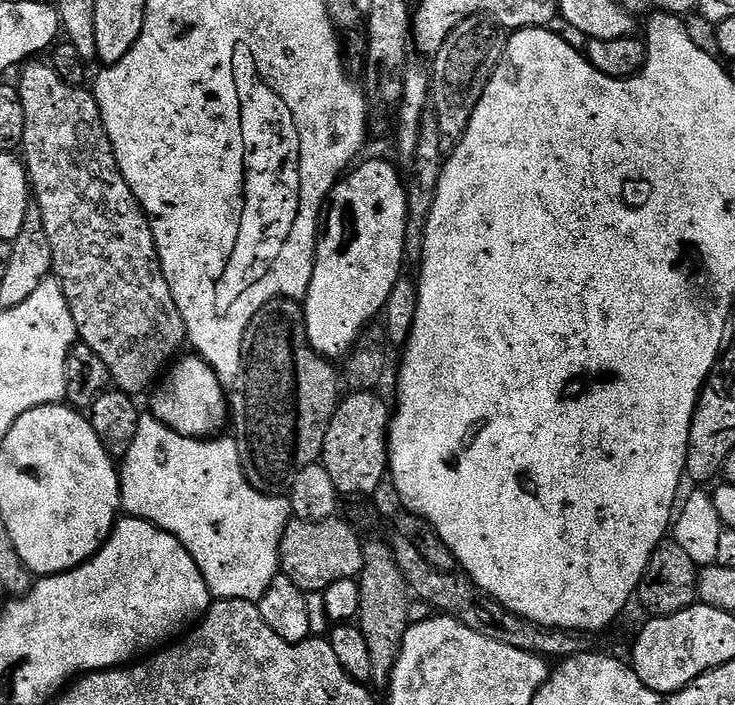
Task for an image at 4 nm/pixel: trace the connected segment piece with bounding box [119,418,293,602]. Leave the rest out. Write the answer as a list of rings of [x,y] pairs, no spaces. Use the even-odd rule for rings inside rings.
[[[152,418],[149,421],[149,424],[148,421],[146,424],[146,434],[141,434],[138,438],[134,438],[134,446],[130,446],[130,450],[122,457],[122,463],[119,465],[121,509],[127,515],[150,522],[154,526],[158,526],[166,534],[178,538],[178,542],[182,542],[182,546],[186,546],[190,558],[194,558],[198,570],[202,570],[202,578],[206,578],[208,591],[212,593],[216,600],[250,600],[258,602],[262,598],[262,594],[266,594],[270,582],[274,582],[274,578],[281,575],[280,543],[289,520],[293,519],[291,499],[284,494],[268,496],[264,492],[258,491],[254,486],[250,486],[250,482],[242,470],[242,462],[240,461],[235,439],[216,440],[220,438],[180,436],[158,419]]]

